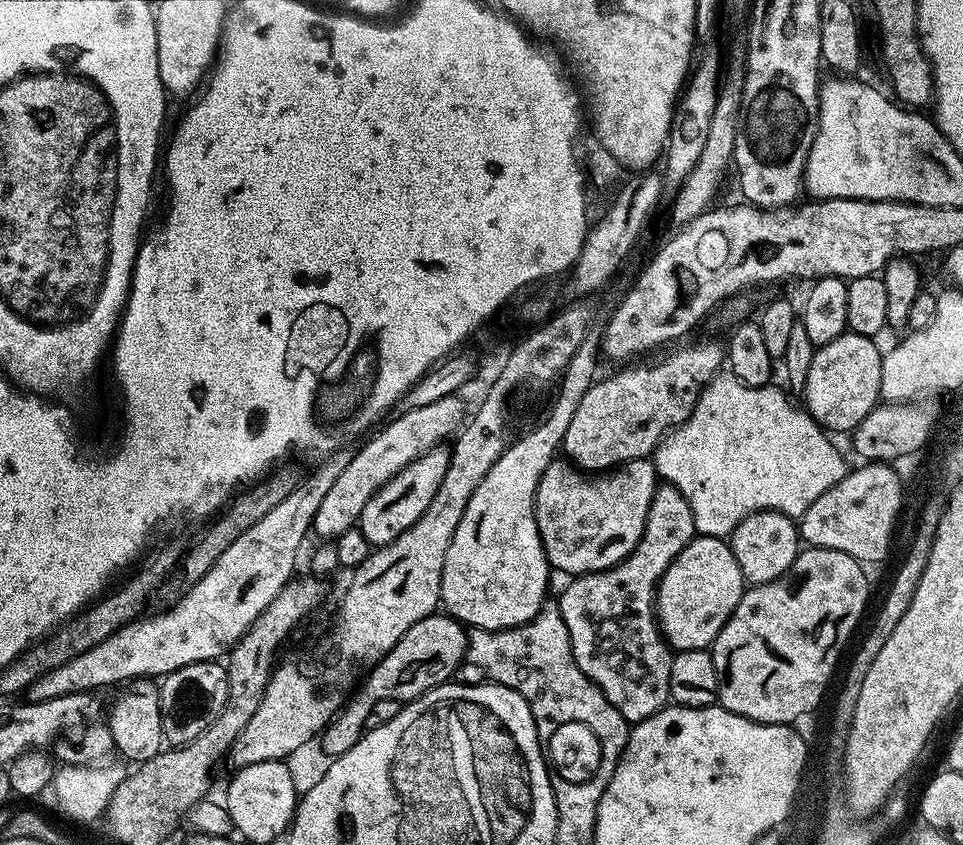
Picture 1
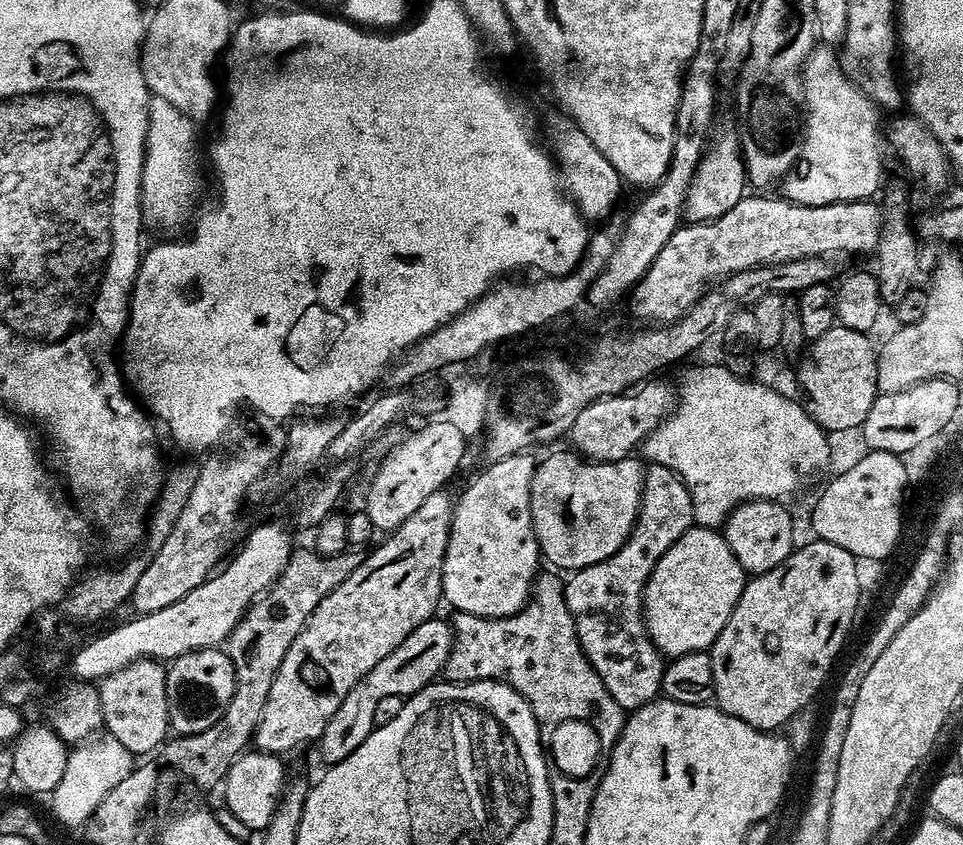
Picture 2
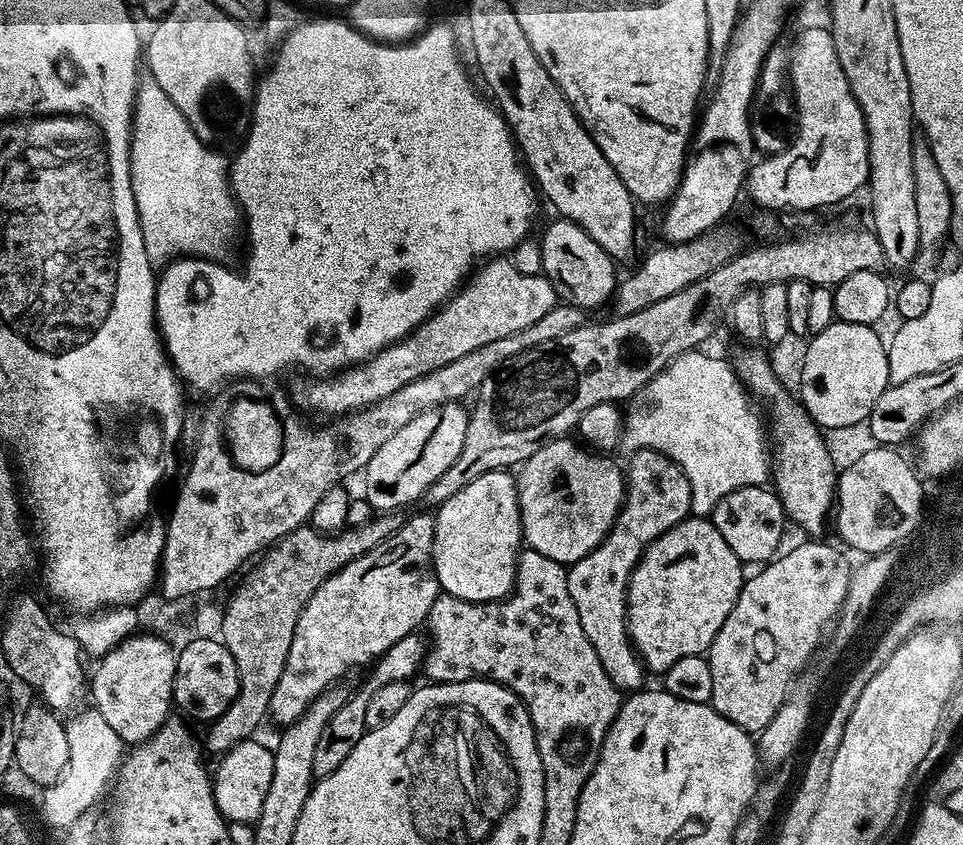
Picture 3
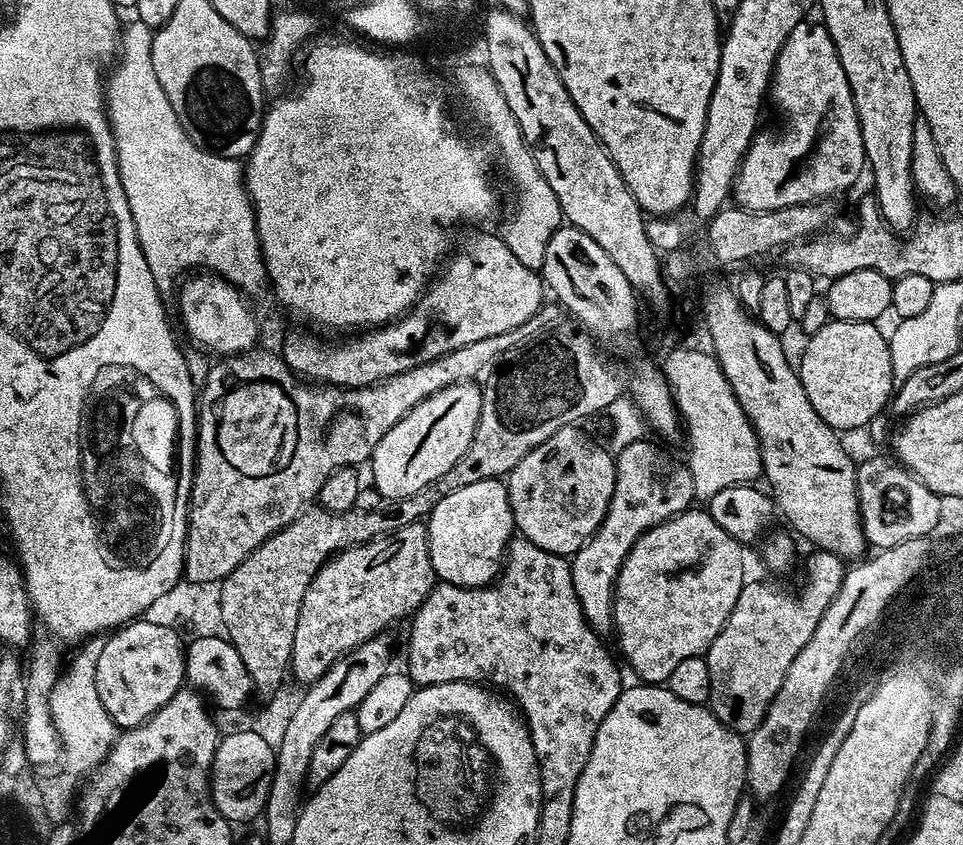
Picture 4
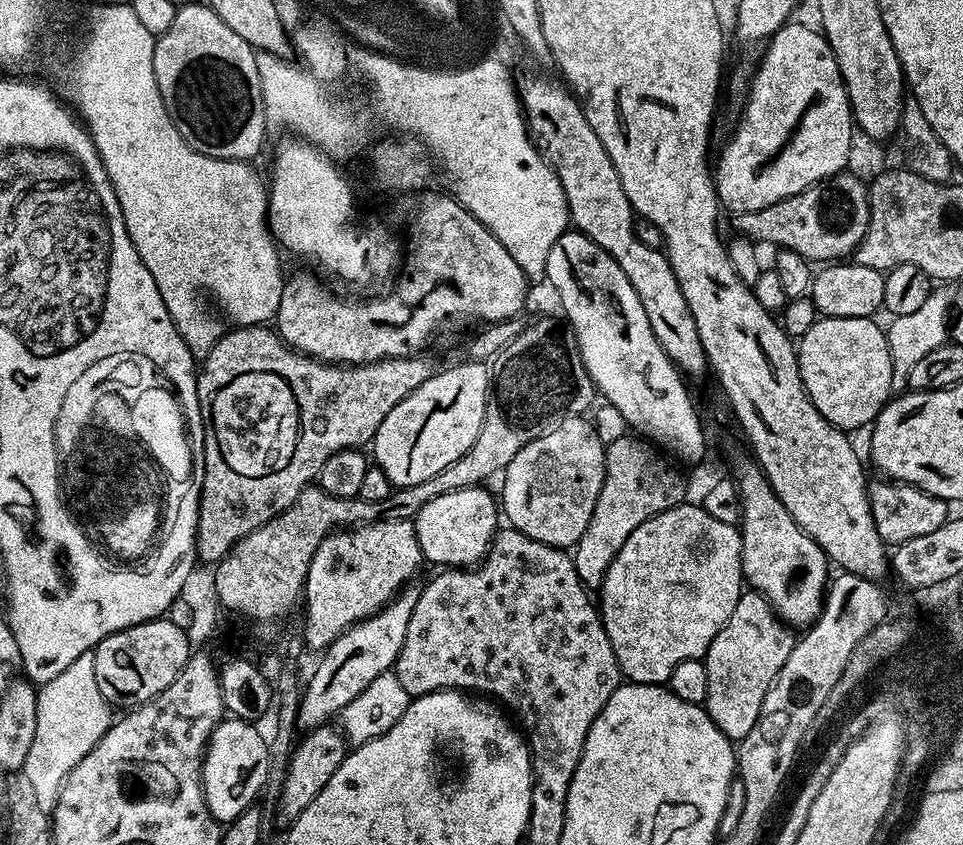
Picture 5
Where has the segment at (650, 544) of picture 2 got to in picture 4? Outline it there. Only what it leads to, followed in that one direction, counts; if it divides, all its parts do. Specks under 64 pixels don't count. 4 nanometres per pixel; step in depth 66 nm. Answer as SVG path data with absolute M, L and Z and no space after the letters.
M651 438L635 440L619 449L615 453L614 463L616 477L610 506L594 535L570 558L574 594L578 594L578 602L588 625L601 638L613 631L612 603L616 597L616 579L634 542L638 542L646 530L680 512L689 511L693 507L692 500L697 499L694 478L687 463L681 457L679 460L674 453L659 448Z

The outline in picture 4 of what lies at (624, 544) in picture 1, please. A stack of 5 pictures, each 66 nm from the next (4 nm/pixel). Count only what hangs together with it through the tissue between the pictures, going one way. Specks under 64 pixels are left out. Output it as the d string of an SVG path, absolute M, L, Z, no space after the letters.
M569 426L550 434L506 477L515 531L534 546L569 558L588 542L602 522L616 477L613 453L603 443L595 444L582 429Z

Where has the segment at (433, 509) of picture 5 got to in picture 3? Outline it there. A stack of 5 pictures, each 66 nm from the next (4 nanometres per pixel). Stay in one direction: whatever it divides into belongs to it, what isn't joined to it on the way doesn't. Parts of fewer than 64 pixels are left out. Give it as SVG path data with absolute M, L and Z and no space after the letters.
M511 471L487 472L435 509L432 565L447 595L485 604L511 594L524 539L516 482L517 477Z

